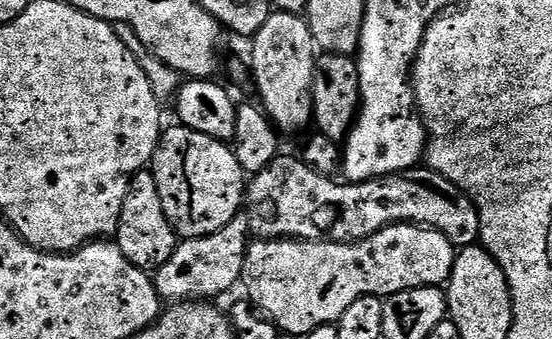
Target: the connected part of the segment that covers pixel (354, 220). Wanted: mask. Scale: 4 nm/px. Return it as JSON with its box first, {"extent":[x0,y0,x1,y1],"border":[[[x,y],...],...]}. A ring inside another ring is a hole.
{"extent":[246,153,480,247],"border":[[[281,153],[266,169],[251,176],[246,187],[246,214],[248,230],[256,239],[302,239],[305,241],[327,241],[330,243],[358,243],[377,235],[384,227],[395,223],[415,223],[431,227],[442,233],[453,247],[474,247],[480,243],[480,211],[457,183],[424,165],[411,171],[400,171],[397,175],[386,175],[382,179],[367,179],[365,183],[339,181],[315,171],[310,164],[295,155]]]}

